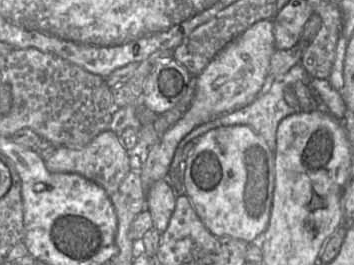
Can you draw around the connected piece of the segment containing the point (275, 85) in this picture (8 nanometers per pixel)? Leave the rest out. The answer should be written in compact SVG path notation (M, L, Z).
M300 63L294 65L287 73L285 73L281 77L270 78L270 76L268 75L266 83L263 86L263 92L254 100L253 103L251 103L250 105L244 108L220 115L214 120L198 126L181 140L181 142L179 143L175 151L174 159L172 161L171 168L170 168L169 177L170 175L173 175L177 161L180 157L183 156L184 160L186 161L186 155L190 148L190 141L192 140L193 137L200 138L202 135L204 135L211 129L218 128L221 126L234 126L234 125L249 126L257 134L262 136L267 142L269 148L275 152L277 128L278 128L279 123L284 118L303 111L301 108L291 107L286 102L284 98L284 90L286 87L292 87L292 85L297 81L302 81L304 83L309 84L310 79L311 79L311 76Z

